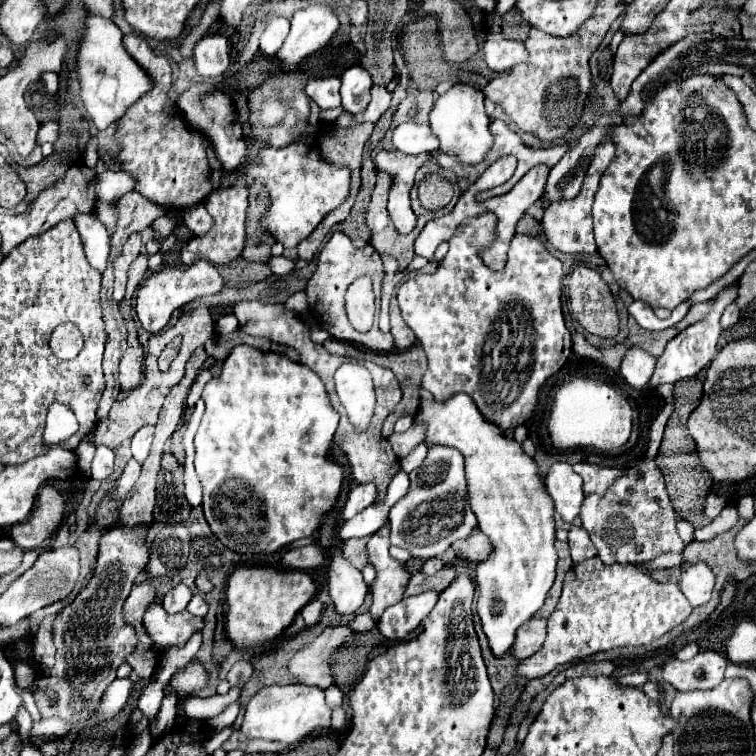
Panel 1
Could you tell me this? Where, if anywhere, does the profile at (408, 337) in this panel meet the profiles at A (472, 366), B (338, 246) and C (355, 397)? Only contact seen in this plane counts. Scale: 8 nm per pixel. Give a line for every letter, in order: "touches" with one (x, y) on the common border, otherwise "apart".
A: touches (403, 318)
B: touches (393, 340)
C: apart

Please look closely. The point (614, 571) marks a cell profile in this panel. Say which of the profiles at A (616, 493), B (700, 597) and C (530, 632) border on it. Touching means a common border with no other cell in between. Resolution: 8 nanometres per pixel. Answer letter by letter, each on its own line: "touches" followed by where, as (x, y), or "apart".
A: touches (616, 562)
B: touches (683, 594)
C: touches (541, 644)

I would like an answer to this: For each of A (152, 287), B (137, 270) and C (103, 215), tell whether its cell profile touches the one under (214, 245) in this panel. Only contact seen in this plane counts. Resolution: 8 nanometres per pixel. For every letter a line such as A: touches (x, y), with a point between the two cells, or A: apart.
A: touches (197, 260)
B: apart
C: apart

